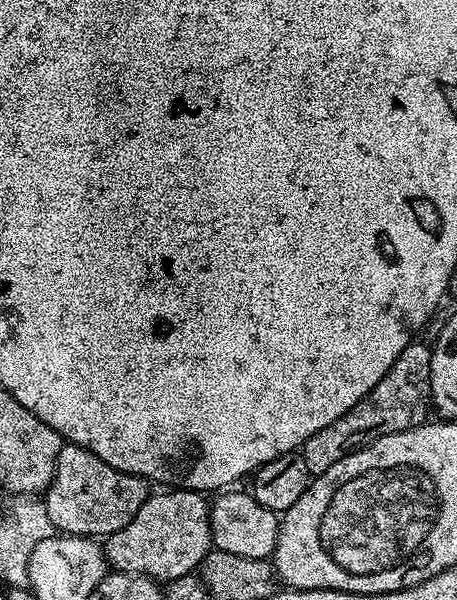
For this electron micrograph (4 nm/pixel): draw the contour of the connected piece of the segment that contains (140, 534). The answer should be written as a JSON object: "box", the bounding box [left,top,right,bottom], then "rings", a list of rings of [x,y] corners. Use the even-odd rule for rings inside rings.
{"box":[105,490,211,582],"rings":[[[189,490],[162,491],[166,492],[155,491],[146,499],[144,506],[136,510],[136,518],[132,518],[124,530],[105,537],[106,563],[113,571],[135,572],[151,580],[169,582],[193,573],[211,552],[207,497]]]}

